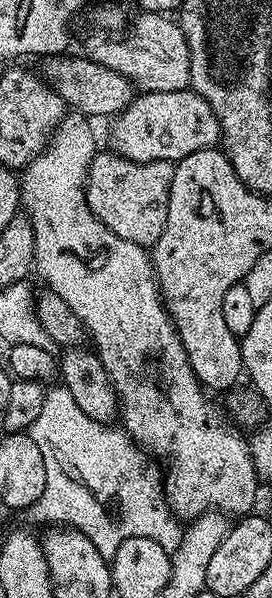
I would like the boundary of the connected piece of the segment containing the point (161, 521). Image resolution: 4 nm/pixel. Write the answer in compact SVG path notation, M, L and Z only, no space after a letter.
M55 386L47 391L44 410L40 410L40 418L36 418L28 430L36 446L40 446L40 454L44 454L46 475L44 494L40 494L34 507L29 509L28 516L34 520L47 520L50 526L75 528L107 558L114 557L120 544L128 538L152 538L152 542L160 542L166 552L172 553L181 544L184 528L166 504L163 469L147 458L125 431L113 432L112 429L110 424L88 418L66 388Z

